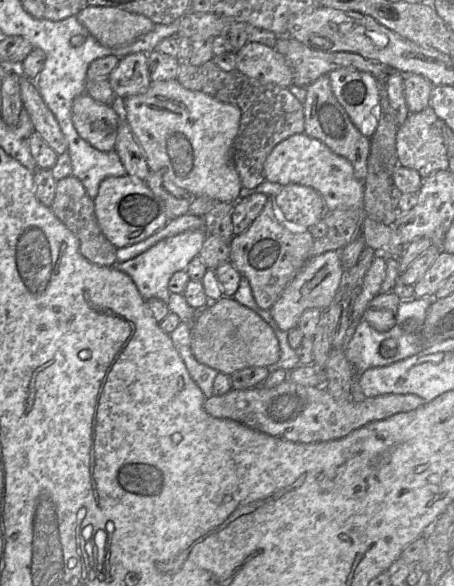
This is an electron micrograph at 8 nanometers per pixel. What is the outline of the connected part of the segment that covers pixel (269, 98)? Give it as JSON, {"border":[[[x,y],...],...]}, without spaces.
{"border":[[[213,60],[201,66],[193,66],[189,61],[180,62],[176,79],[188,90],[203,92],[240,108],[242,114],[232,158],[244,188],[253,189],[265,180],[265,160],[278,143],[294,134],[304,133],[303,104],[288,88],[250,78],[237,69],[225,72]]]}

